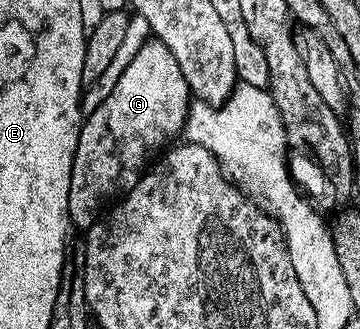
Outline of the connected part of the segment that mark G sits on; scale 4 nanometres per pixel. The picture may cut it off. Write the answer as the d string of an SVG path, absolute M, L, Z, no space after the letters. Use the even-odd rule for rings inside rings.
M157 38L147 39L146 43L140 46L132 62L124 66L124 74L120 74L120 78L113 81L109 88L110 93L91 112L89 109L88 115L83 119L76 154L72 162L68 210L71 225L75 229L78 227L79 230L91 228L111 201L133 190L136 182L142 177L142 173L147 171L151 161L171 143L169 140L177 132L179 135L185 129L186 116L190 112L192 103L190 87L184 74L180 74L180 66L176 58L172 58L172 50L168 50L168 46L164 46Z

